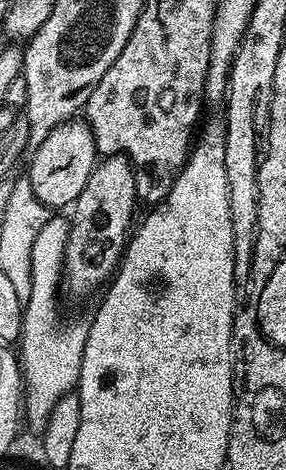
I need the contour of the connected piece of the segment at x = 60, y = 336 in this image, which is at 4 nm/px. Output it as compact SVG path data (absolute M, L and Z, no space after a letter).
M51 216L33 242L32 292L28 302L23 304L21 373L25 383L25 422L35 432L42 431L54 405L79 385L81 360L73 354L71 358L71 334L65 327L59 326L63 257L70 231L66 217Z

